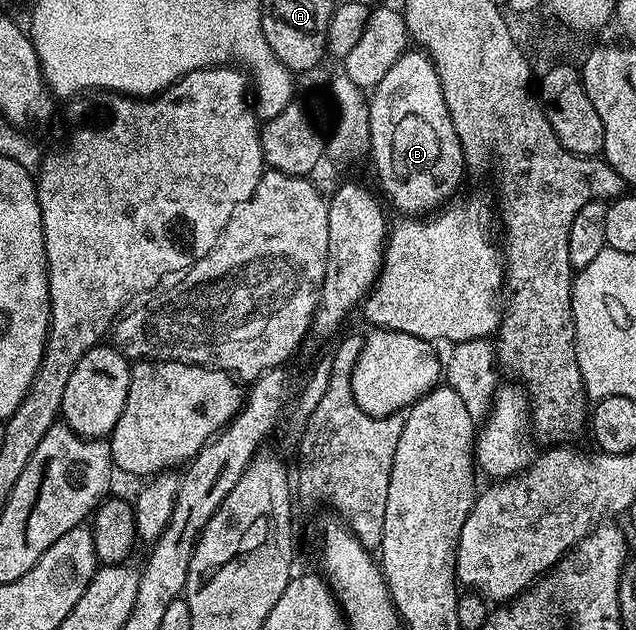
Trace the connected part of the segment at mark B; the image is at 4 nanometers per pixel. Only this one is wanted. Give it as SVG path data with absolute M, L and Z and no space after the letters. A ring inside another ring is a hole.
M422 49L406 50L370 91L369 124L369 154L375 157L375 168L387 193L386 201L391 201L403 216L438 211L453 196L466 162L441 92L437 68Z

